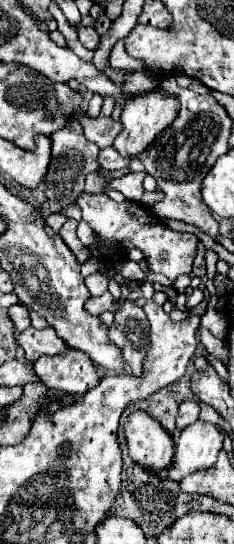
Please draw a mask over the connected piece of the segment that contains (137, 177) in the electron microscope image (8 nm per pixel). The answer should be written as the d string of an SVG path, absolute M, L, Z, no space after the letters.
M131 172L127 173L127 175L123 175L123 177L119 177L119 179L113 179L113 181L105 187L105 193L111 191L111 189L117 189L117 191L121 191L127 199L131 199L131 201L141 201L141 199L143 199L143 193L145 193L145 189L143 189L143 177L146 177L146 175L146 172Z

